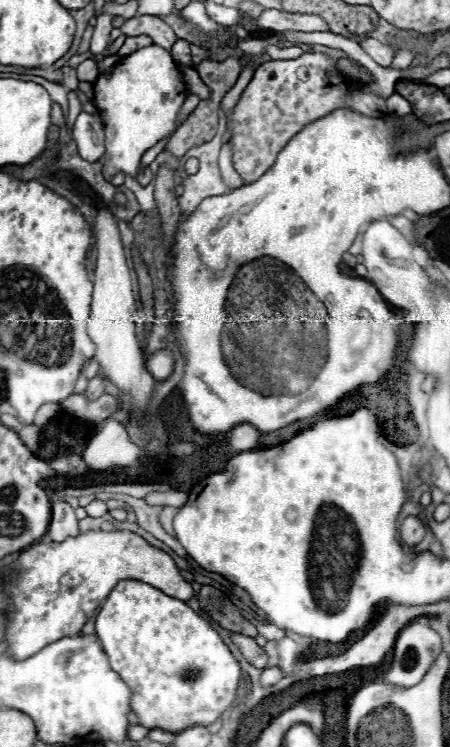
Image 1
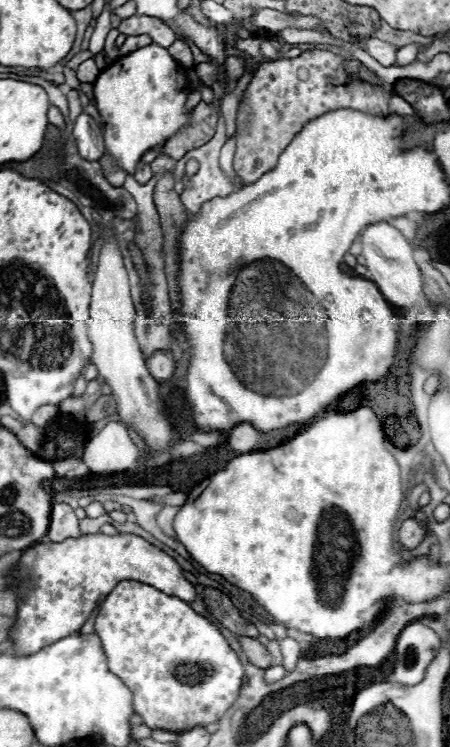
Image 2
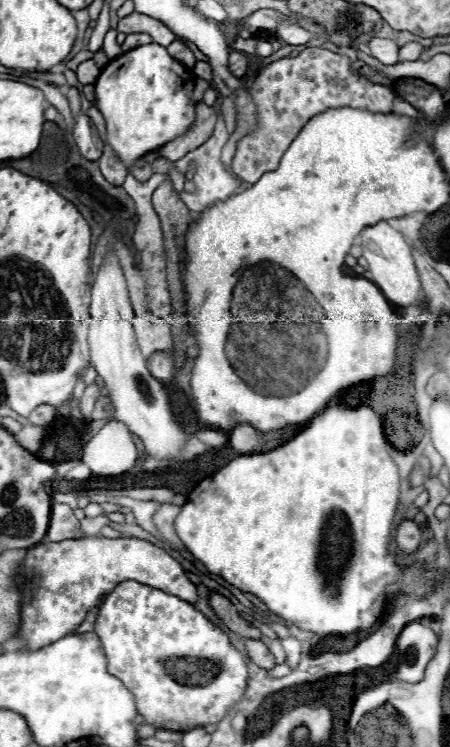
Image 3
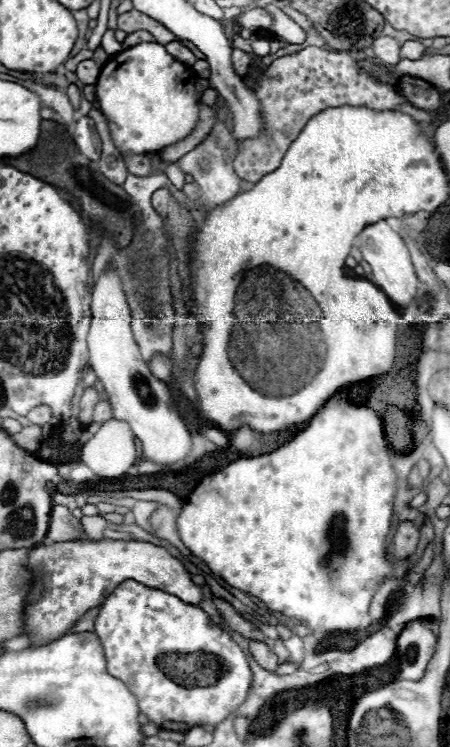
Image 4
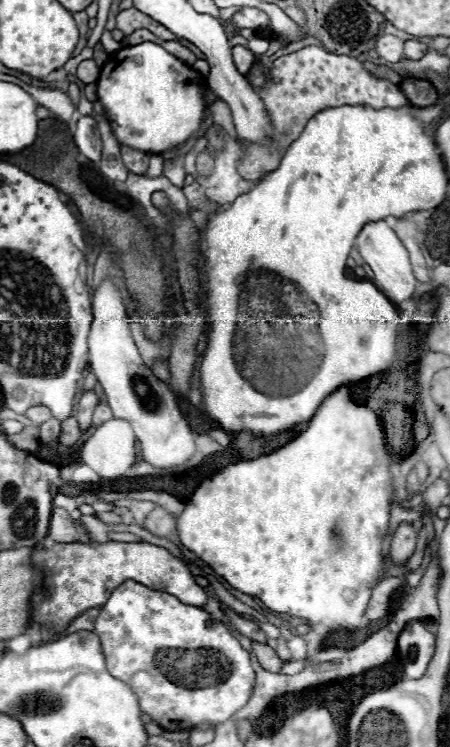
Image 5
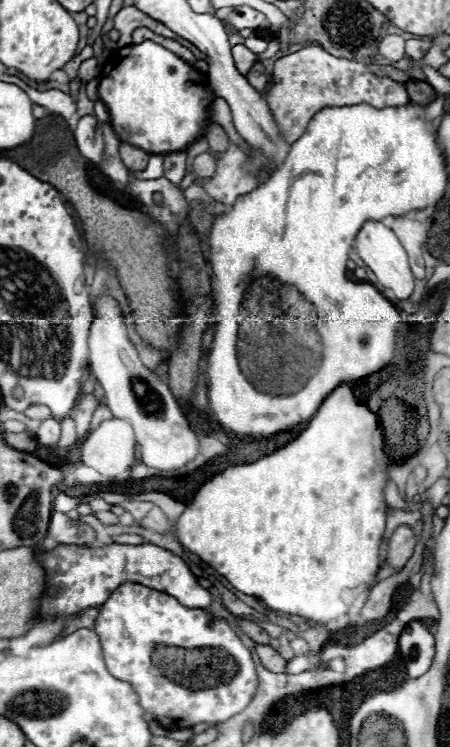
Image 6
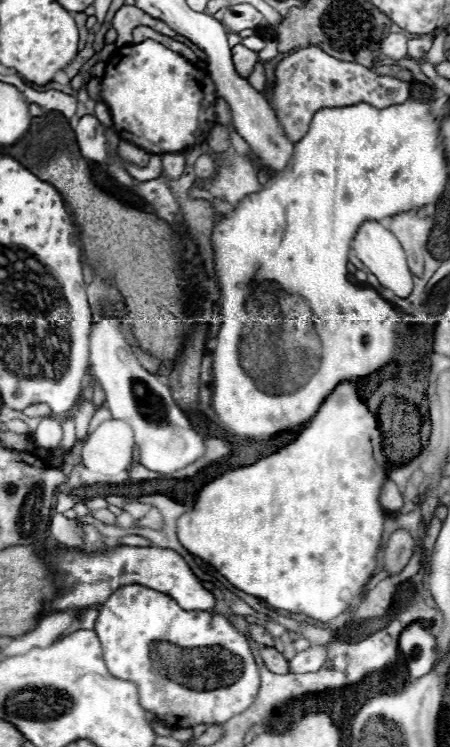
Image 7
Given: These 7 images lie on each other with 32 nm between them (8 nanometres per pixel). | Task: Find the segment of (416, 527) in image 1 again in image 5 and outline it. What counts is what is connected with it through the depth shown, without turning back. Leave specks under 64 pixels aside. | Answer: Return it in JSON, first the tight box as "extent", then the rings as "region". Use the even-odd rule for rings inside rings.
{"extent":[390,524,418,564],"region":[[[400,524],[398,530],[392,536],[392,544],[390,544],[390,560],[396,564],[406,562],[416,548],[416,540],[418,534],[414,530],[412,524]]]}

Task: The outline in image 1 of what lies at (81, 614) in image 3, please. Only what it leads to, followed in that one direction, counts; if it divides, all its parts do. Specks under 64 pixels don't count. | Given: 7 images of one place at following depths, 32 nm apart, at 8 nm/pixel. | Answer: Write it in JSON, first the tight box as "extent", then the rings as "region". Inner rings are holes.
{"extent":[2,530,194,660],"region":[[[86,530],[64,542],[38,542],[22,550],[12,564],[2,568],[2,590],[10,598],[4,636],[8,656],[26,660],[46,644],[80,634],[120,580],[146,582],[178,600],[194,596],[174,560],[128,530]]]}

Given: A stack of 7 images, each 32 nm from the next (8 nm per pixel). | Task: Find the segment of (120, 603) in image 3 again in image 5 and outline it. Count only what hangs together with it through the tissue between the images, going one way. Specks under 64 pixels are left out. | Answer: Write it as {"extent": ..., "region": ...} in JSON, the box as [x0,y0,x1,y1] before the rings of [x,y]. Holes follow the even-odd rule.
{"extent":[94,580,254,730],"region":[[[134,580],[120,584],[94,622],[100,636],[108,672],[126,682],[140,700],[140,708],[164,730],[190,730],[196,724],[220,724],[236,714],[250,698],[254,688],[254,670],[250,654],[230,634],[222,622],[212,622],[210,614],[196,606],[182,604],[176,596],[152,590]]]}

